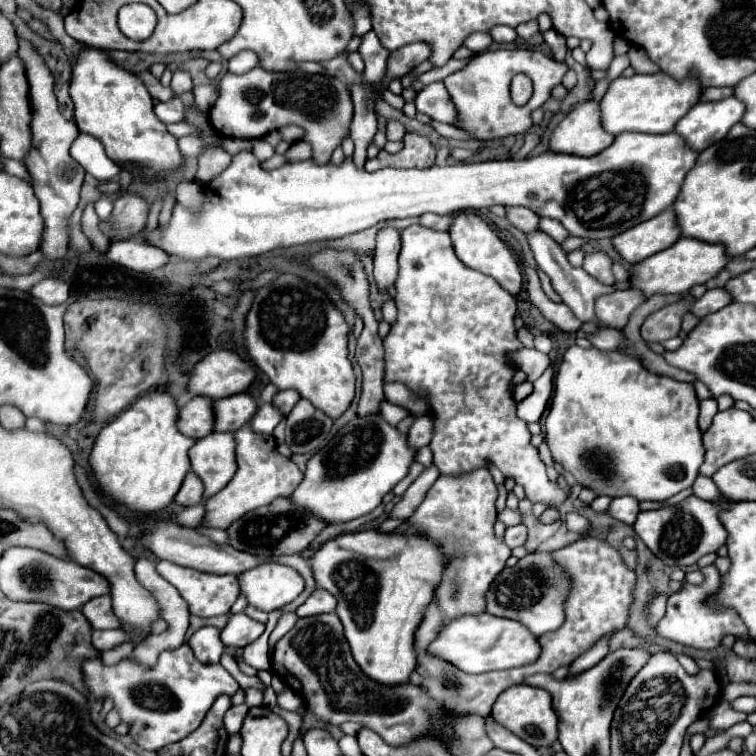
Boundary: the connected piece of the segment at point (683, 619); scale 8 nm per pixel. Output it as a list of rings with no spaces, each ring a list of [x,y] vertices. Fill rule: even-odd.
[[[714,565],[700,569],[704,575],[704,581],[700,585],[684,583],[682,589],[668,597],[668,607],[664,619],[654,627],[656,635],[664,639],[672,639],[680,645],[694,647],[694,649],[716,649],[720,645],[720,639],[727,635],[748,639],[746,625],[740,621],[740,617],[732,609],[710,609],[704,601],[708,595],[716,593],[720,587],[720,573]]]

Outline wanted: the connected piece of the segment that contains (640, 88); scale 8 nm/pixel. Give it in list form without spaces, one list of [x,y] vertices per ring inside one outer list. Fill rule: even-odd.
[[[666,73],[656,75],[632,75],[632,77],[618,77],[610,83],[606,95],[600,101],[602,113],[602,127],[610,135],[626,133],[626,131],[640,131],[640,133],[668,133],[674,129],[676,121],[700,99],[700,85],[694,79],[676,81]]]

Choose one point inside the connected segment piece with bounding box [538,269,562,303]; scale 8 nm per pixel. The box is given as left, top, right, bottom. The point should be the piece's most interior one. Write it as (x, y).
(544, 279)

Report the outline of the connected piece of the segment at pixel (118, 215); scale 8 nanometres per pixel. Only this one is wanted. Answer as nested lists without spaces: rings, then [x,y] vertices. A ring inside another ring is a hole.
[[[124,193],[114,201],[112,221],[106,225],[102,223],[102,231],[110,241],[120,239],[120,235],[122,239],[130,239],[130,235],[144,229],[146,215],[148,215],[146,203],[136,195]]]

